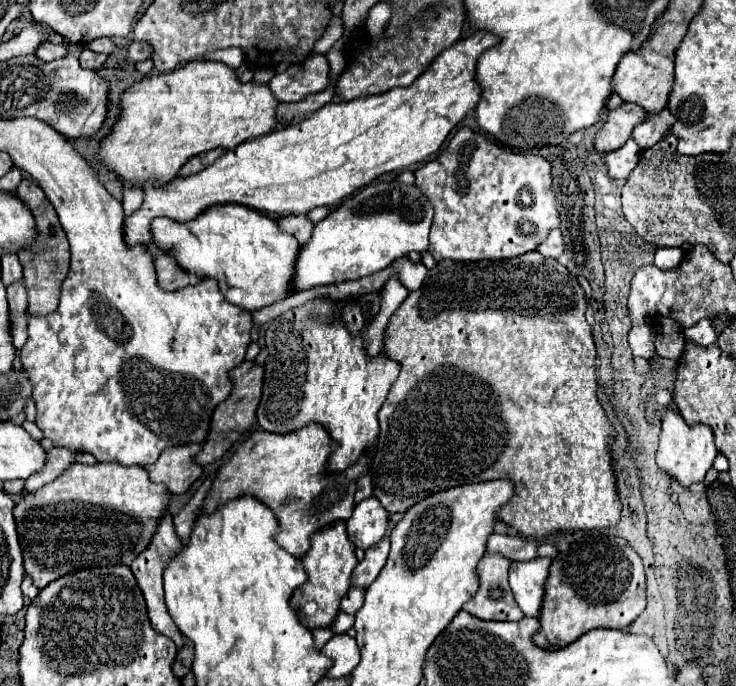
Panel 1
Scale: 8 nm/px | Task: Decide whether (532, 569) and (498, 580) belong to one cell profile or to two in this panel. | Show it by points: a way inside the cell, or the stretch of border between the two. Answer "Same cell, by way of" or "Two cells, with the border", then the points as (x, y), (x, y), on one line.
Two cells, with the border (511, 561), (509, 585), (525, 617)

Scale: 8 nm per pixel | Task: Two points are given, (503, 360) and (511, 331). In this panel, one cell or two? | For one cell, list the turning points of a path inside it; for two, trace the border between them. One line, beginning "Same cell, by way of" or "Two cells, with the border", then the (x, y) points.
Same cell, by way of (507, 342)

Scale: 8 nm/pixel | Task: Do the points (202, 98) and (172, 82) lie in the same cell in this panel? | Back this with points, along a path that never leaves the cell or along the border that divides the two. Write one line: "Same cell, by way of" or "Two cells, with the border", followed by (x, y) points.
Same cell, by way of (193, 99)

